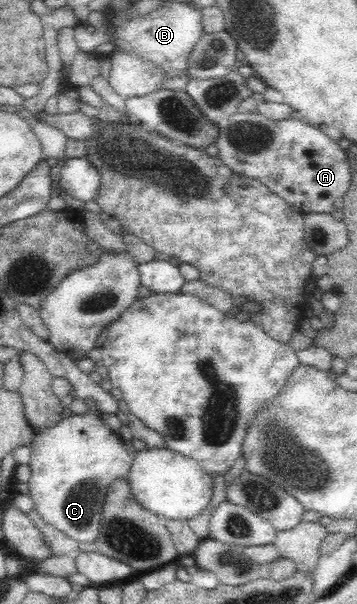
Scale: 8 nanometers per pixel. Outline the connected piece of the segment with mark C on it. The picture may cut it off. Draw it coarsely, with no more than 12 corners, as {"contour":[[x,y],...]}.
{"contour":[[99,409],[30,445],[30,497],[78,543],[133,456]]}

